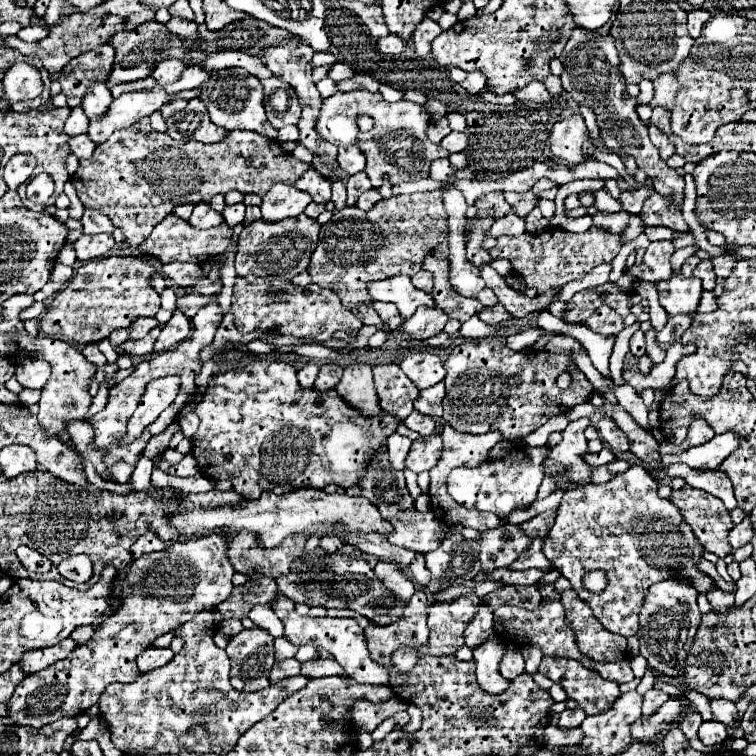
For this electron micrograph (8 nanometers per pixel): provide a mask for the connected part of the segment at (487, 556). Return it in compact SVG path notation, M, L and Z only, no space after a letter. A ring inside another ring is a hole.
M503 523L497 529L491 529L487 533L481 533L481 573L495 571L499 567L509 567L529 547L529 539L525 539L525 533L519 525Z

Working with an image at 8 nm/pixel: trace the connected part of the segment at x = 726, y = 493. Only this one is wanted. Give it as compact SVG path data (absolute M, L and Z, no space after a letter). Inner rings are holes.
M681 463L681 465L667 465L665 473L669 477L681 477L681 479L685 479L687 485L691 485L695 489L703 489L703 491L719 497L729 511L737 507L737 501L733 495L733 485L731 485L731 479L727 477L725 471L691 469Z

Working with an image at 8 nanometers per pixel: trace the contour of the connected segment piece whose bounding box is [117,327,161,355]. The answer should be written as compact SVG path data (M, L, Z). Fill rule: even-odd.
M155 327L143 339L125 341L121 347L117 347L117 351L129 353L129 355L149 355L149 353L153 353L153 345L155 345L155 339L159 337L159 333L161 333L161 327Z

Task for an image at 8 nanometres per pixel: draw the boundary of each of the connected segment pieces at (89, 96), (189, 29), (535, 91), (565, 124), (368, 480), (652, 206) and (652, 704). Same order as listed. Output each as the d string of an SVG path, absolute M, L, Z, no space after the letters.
M95 81L95 83L89 85L89 91L85 93L81 107L83 107L83 111L85 111L85 115L89 119L97 119L107 111L111 99L113 97L111 97L109 87L105 83L101 83L101 81Z
M171 17L169 23L165 23L169 27L169 31L177 33L179 37L185 37L187 41L195 41L195 31L197 31L197 23L195 21L185 21L185 19L177 19L177 17Z
M539 81L529 83L525 89L513 91L513 95L519 101L551 101L551 95L547 93L547 89L543 87L543 83L539 83Z
M563 119L557 121L549 133L549 145L557 159L579 165L593 161L593 157L583 157L583 143L589 139L589 133L583 131L583 119Z
M385 443L381 445L377 457L369 463L367 475L359 479L359 487L361 495L377 505L385 519L393 519L393 515L415 507L415 501L407 491L403 471L395 471L387 459Z
M653 193L641 211L641 217L645 221L645 225L663 225L675 231L689 231L683 215L681 215L681 207L677 203L673 203L673 197L661 195L661 193Z
M649 689L645 695L643 695L643 715L651 715L657 711L657 707L667 701L669 695L665 691L659 691L659 689Z

